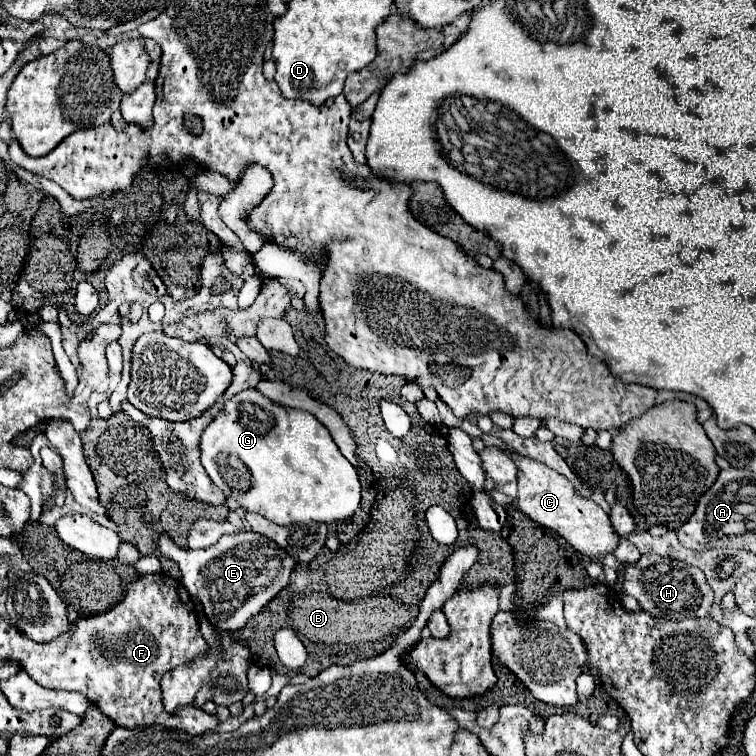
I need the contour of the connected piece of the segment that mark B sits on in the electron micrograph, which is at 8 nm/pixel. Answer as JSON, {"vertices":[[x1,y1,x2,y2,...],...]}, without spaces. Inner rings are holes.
{"vertices":[[290,308,286,320,290,322,296,334,296,342,300,344,300,354,294,358,284,356,284,360,274,360,272,368,262,366,260,372,268,380,282,380,296,388,304,388,314,400,334,408,342,416,342,420,352,428,352,436,358,448,358,458,372,470,376,482,374,486,376,500,368,510,368,520,364,522,362,530,358,530,356,534,346,532,346,542,340,544,340,548,334,554,330,554,330,560,322,560,322,566,296,564,288,588,282,590,274,600,270,600,256,616,252,616,242,630,234,632,234,640,250,648,254,664,268,666,270,670,276,670,278,674,292,678,294,674,298,674,298,670,288,670,284,664,276,664,276,650,274,650,274,634,278,632,278,628,292,628,308,650,308,660,300,668,300,672,312,678,332,664,350,664,356,660,382,654,388,646,396,642,398,634,402,634,404,630,410,628,410,624,414,624,420,602,426,596,426,590,430,588,432,580,438,580,438,572,446,562,446,556,450,556,452,552,452,548,442,548,432,538,426,540,428,526,424,512,428,510,428,506,440,504,442,508,454,514,454,500,458,500,458,492,462,492,462,484,468,482,458,472,452,454,448,452,446,438,434,426,426,424,420,418,414,404,410,404,400,396,400,388,406,384,402,376,372,374,368,370,352,368,350,364,346,364,330,346,326,346,326,340,322,336,322,316,314,320,304,312,296,312,294,308],[382,400,390,400,398,404,404,412,408,412,412,428,404,438,394,438,386,430,380,416]]}

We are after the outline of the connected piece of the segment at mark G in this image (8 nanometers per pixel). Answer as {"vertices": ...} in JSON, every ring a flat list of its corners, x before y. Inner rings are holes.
{"vertices":[[254,388,226,400,224,410,204,430,200,450,202,466,226,498,234,498,244,510,256,512,278,526,342,522,360,506,360,482,356,468,342,456,338,444,334,444,334,438,330,436,330,430,310,412,276,404]]}

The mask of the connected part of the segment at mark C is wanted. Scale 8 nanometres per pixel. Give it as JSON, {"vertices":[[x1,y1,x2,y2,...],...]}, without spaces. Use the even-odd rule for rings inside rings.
{"vertices":[[506,450,506,454,518,468,518,508,532,522,538,522,542,528,554,530,584,556,606,556,616,548,618,536,614,536,616,532,612,530,608,514,596,502,578,496,570,482,546,464,518,452]]}

